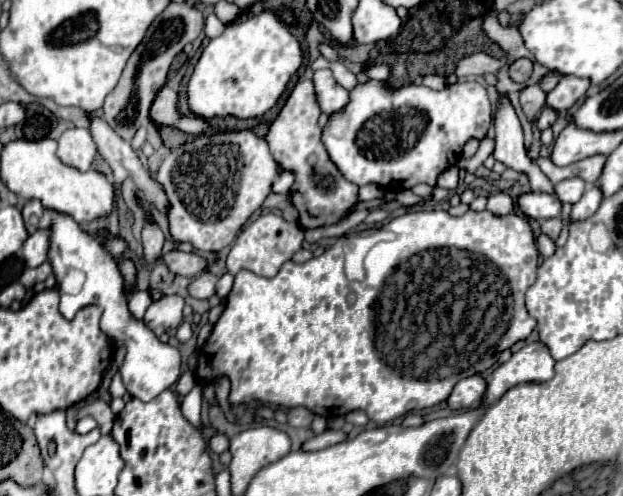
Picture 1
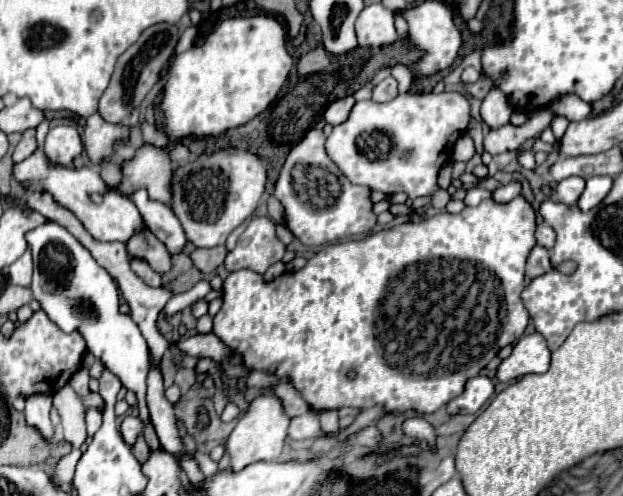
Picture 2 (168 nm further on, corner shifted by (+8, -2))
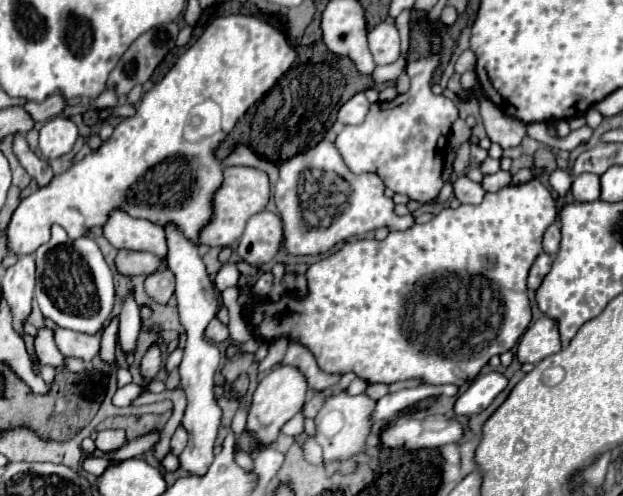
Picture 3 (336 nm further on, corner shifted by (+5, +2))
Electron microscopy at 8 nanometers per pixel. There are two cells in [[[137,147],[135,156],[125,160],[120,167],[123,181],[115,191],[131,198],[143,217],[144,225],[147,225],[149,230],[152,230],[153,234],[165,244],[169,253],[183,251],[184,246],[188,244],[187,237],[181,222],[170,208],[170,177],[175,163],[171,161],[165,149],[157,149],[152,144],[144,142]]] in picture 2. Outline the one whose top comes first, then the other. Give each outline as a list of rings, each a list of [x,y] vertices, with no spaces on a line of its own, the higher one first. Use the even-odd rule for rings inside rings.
[[[141,142],[135,156],[120,167],[123,181],[115,191],[130,197],[134,190],[145,188],[152,200],[170,205],[170,177],[175,163],[167,150]]]
[[[145,188],[134,190],[130,198],[143,217],[144,225],[165,244],[167,251],[183,251],[184,246],[188,244],[187,237],[170,205],[160,200],[152,200]]]

